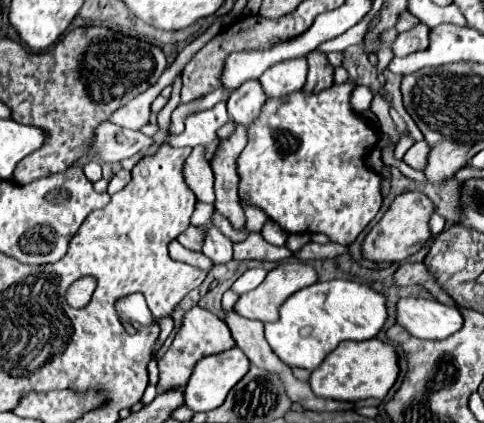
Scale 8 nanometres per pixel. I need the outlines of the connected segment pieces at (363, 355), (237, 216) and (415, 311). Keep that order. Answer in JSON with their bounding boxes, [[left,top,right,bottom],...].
[[310,339,400,401],[210,123,248,229],[398,299,464,341]]

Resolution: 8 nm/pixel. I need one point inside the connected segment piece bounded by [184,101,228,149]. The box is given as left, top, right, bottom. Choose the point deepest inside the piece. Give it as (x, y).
(202, 126)

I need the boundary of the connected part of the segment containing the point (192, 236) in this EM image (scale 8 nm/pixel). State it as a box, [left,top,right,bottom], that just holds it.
[177,225,204,251]

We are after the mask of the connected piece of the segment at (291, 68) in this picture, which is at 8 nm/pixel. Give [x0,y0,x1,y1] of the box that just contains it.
[260,57,308,97]

